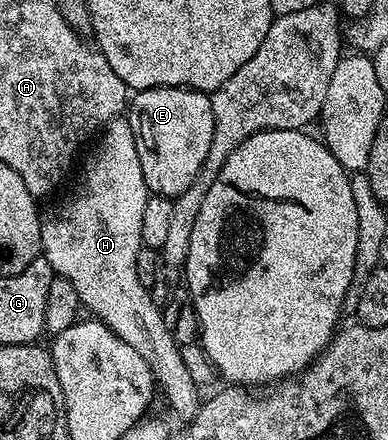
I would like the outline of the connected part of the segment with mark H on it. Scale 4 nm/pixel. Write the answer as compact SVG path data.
M119 116L109 123L101 131L100 137L97 139L98 151L90 158L90 163L82 170L82 179L78 182L78 187L74 190L74 195L63 204L58 210L58 215L55 218L46 218L42 224L42 249L41 253L48 260L48 264L54 269L55 275L59 278L66 278L72 284L72 288L76 288L78 293L78 301L83 307L86 306L91 310L93 317L97 321L103 322L116 336L120 336L120 340L124 340L124 344L128 344L128 348L132 348L142 358L142 361L146 363L151 374L154 375L157 383L166 389L166 398L170 401L170 406L174 410L187 410L187 412L193 411L195 407L199 405L200 397L198 398L198 390L194 387L194 378L190 375L190 370L186 367L186 362L182 359L183 351L180 349L177 342L174 341L174 335L171 327L162 319L163 311L153 302L153 296L151 291L142 283L140 276L136 272L136 256L140 252L142 245L142 237L140 236L140 220L144 217L144 204L148 197L148 191L146 189L146 181L144 180L144 172L140 168L140 156L136 152L136 140L134 139L134 133L130 127L129 121L125 117Z

